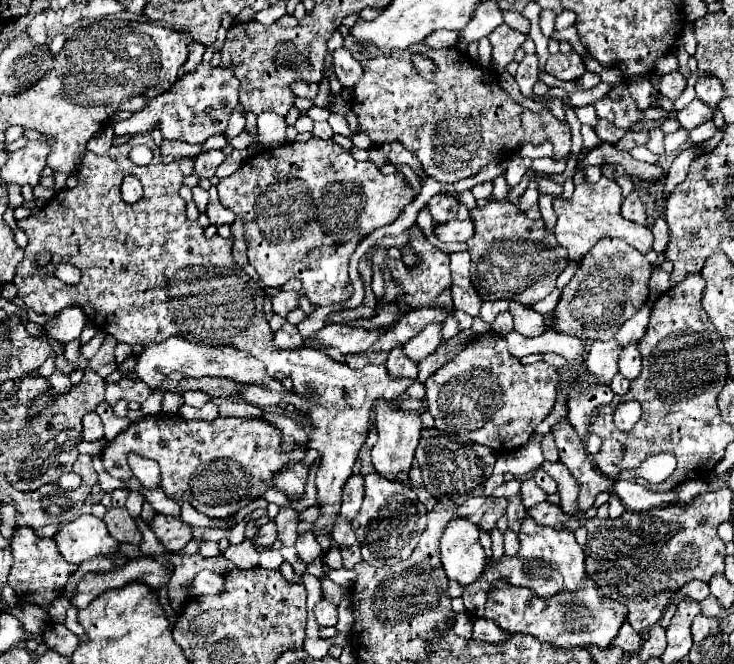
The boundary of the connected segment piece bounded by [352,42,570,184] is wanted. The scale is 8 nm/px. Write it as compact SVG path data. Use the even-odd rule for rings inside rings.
M424 42L414 44L414 48L406 48L406 52L392 52L390 56L380 54L376 48L368 48L372 52L368 60L364 60L364 76L354 86L354 102L352 110L360 120L360 130L370 136L372 144L380 146L384 142L400 140L410 152L418 156L422 168L428 176L438 182L454 184L458 180L476 176L486 164L502 158L506 152L516 152L522 144L540 144L550 140L554 144L554 160L562 160L570 154L570 126L564 120L558 120L552 112L532 112L526 106L520 106L512 100L512 96L502 90L498 76L488 68L472 62L458 48L430 48ZM412 52L424 52L436 64L436 80L426 82L416 74L412 66Z

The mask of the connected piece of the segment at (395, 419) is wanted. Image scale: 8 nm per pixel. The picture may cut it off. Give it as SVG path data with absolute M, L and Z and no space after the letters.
M378 400L376 402L376 428L378 428L378 442L372 448L372 464L374 470L394 482L400 474L408 474L412 468L414 450L420 440L420 414L418 412L404 412L400 408L390 408L388 402Z

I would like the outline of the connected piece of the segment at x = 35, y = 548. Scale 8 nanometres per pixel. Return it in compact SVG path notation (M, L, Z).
M18 528L10 540L10 546L14 556L14 564L8 574L10 588L16 592L20 602L32 602L40 606L44 612L48 612L50 604L64 592L68 576L76 572L76 566L68 566L68 562L58 552L54 538L42 538L32 528Z

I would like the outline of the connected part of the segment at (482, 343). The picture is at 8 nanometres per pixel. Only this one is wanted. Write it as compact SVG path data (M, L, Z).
M488 332L476 336L456 358L446 362L426 380L426 404L428 412L434 416L434 424L438 430L466 436L468 440L494 448L496 452L512 452L528 442L536 426L554 408L558 380L560 376L554 366L546 362L522 364L518 358L510 356L502 336Z

